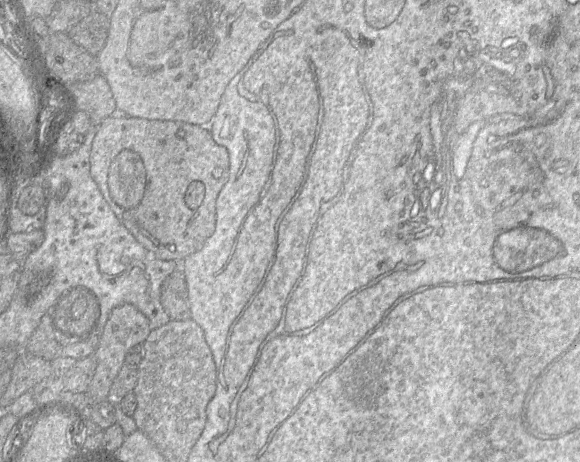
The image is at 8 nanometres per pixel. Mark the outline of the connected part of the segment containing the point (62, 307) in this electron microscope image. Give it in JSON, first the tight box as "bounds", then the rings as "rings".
{"bounds":[52,286,100,338],"rings":[[[85,286],[66,289],[52,305],[56,327],[72,338],[95,333],[100,320],[98,296]]]}

